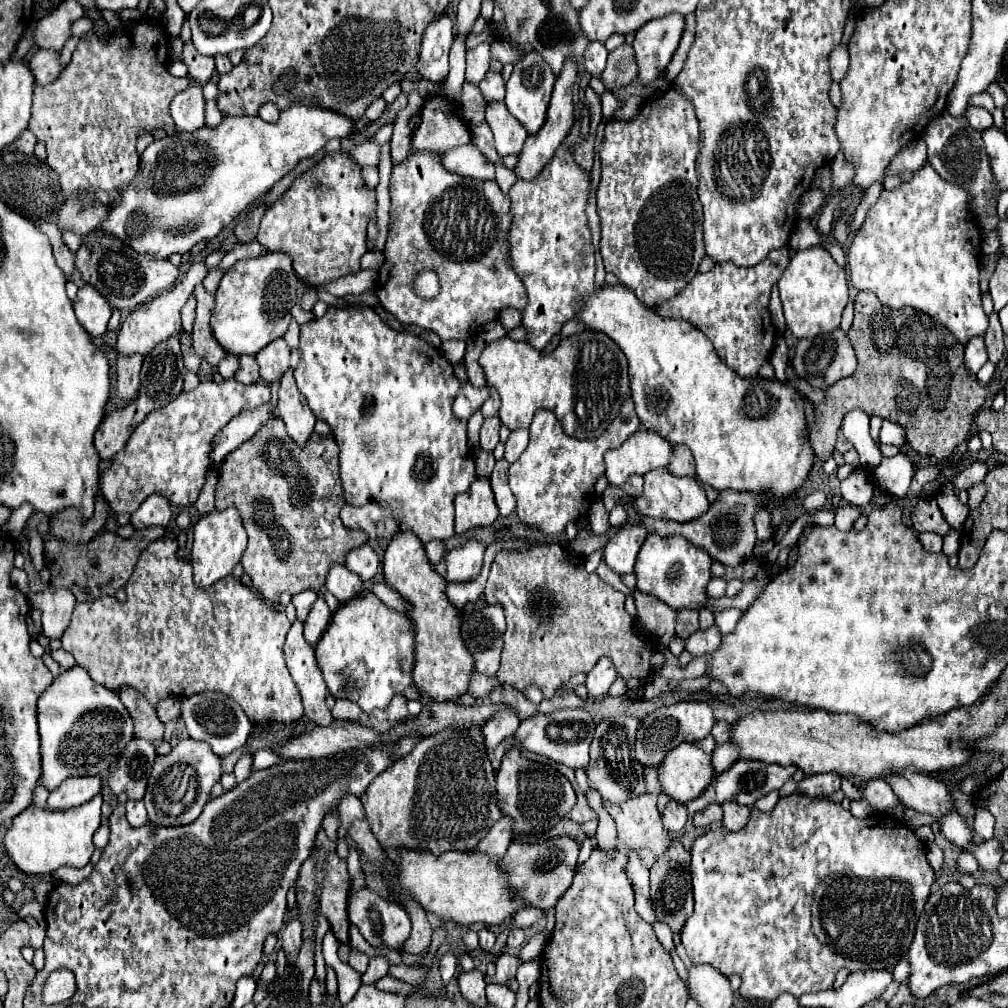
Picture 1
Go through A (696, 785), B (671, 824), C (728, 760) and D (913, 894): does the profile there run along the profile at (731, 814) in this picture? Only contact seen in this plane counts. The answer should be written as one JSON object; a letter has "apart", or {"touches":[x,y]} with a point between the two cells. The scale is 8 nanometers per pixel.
{"A":"apart","B":"apart","C":"apart","D":{"touches":[740,828]}}

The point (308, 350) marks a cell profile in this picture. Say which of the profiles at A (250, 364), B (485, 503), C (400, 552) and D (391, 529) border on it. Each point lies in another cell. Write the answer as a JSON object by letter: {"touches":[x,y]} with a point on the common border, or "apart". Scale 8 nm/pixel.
{"A":"apart","B":{"touches":[454,504]},"C":{"touches":[414,534]},"D":{"touches":[382,505]}}

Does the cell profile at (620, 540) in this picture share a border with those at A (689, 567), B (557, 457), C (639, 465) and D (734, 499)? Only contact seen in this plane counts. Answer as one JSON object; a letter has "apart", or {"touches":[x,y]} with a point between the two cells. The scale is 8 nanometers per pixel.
{"A":{"touches":[638,553]},"B":"apart","C":"apart","D":{"touches":[640,524]}}

